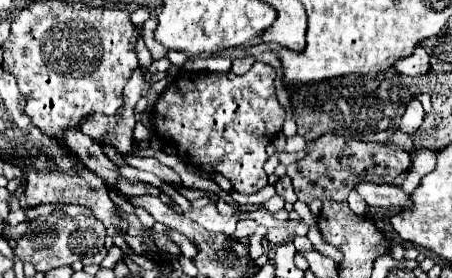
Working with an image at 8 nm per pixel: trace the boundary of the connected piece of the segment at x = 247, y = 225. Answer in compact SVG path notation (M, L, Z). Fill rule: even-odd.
M251 219L240 220L233 235L235 235L237 239L239 239L239 237L251 237L251 235L255 233L255 229L257 229L257 223L255 223L255 221Z

